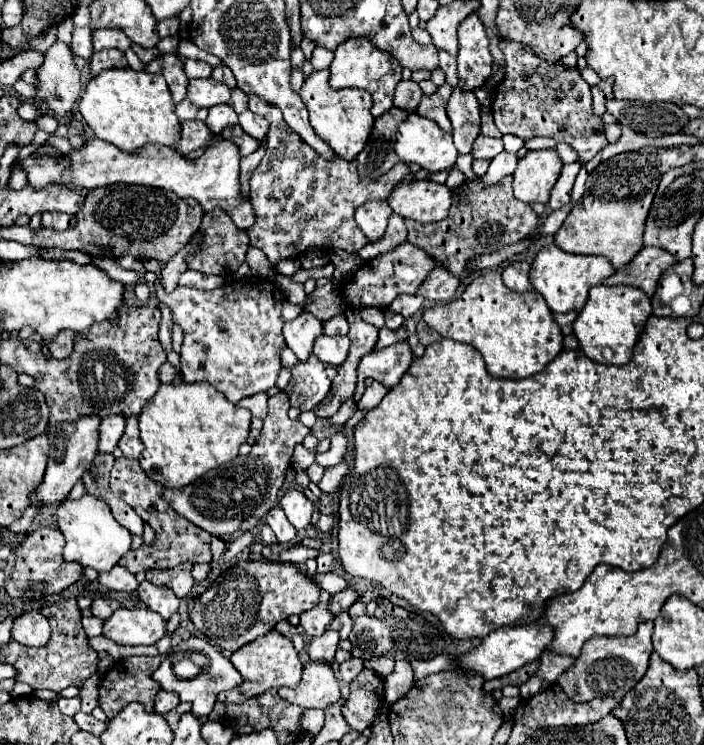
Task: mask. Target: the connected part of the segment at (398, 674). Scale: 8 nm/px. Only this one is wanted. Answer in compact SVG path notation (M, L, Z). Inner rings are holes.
M405 660L395 662L395 670L385 678L385 700L395 704L413 686L413 668Z

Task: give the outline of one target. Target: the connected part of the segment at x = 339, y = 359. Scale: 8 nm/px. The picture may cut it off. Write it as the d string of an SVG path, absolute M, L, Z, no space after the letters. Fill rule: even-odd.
M323 334L323 336L319 336L319 338L315 340L313 354L315 354L321 362L339 368L339 366L343 364L343 360L345 360L347 352L349 352L349 344L351 344L351 342L349 342L347 336L335 336L335 338L331 338L331 336L325 336L325 334Z

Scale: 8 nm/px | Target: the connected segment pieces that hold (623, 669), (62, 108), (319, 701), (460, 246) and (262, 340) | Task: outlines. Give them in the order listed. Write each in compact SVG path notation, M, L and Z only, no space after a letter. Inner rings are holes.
M643 622L635 636L629 638L591 638L587 644L583 644L581 656L575 660L575 664L559 676L557 684L573 702L589 702L597 696L613 696L621 700L629 690L635 688L649 666L649 656L653 652L651 634L653 622Z
M57 40L49 48L43 64L37 68L35 88L35 104L45 112L45 116L65 118L73 112L81 94L81 80L67 44Z
M313 660L303 666L303 678L297 688L279 688L277 692L281 698L299 704L301 708L327 708L341 700L333 668Z
M505 176L491 188L481 188L479 180L461 184L457 190L453 190L453 204L445 220L437 224L421 224L411 218L405 218L405 226L409 230L407 242L417 244L431 258L449 268L455 276L461 276L471 256L497 252L509 244L525 240L537 228L537 214L529 204L513 196L511 180L511 176Z
M158 274L157 282L154 283L154 292L158 300L165 302L171 308L173 322L179 324L185 332L185 340L181 348L181 376L185 384L209 382L219 392L223 392L233 404L237 404L241 398L267 392L271 386L275 386L277 376L281 372L279 354L285 346L281 328L287 320L293 320L297 314L301 314L301 308L291 304L273 282L249 276L215 290L177 286L170 294L163 288L161 274Z

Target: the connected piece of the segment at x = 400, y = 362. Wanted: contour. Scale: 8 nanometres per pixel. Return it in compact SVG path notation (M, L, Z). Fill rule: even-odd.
M407 340L397 342L383 350L373 350L359 362L359 378L373 378L387 388L399 384L403 372L409 370L413 362L411 348Z

